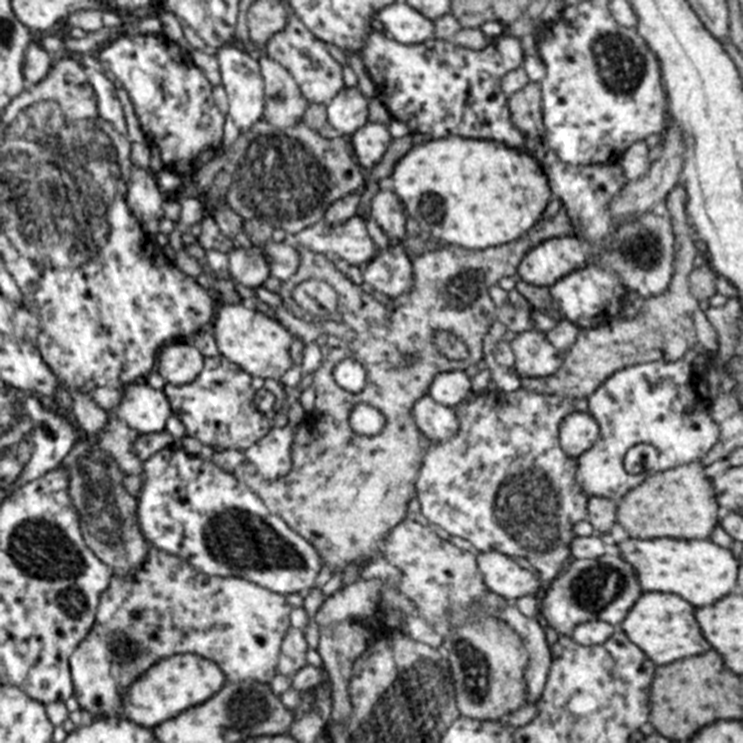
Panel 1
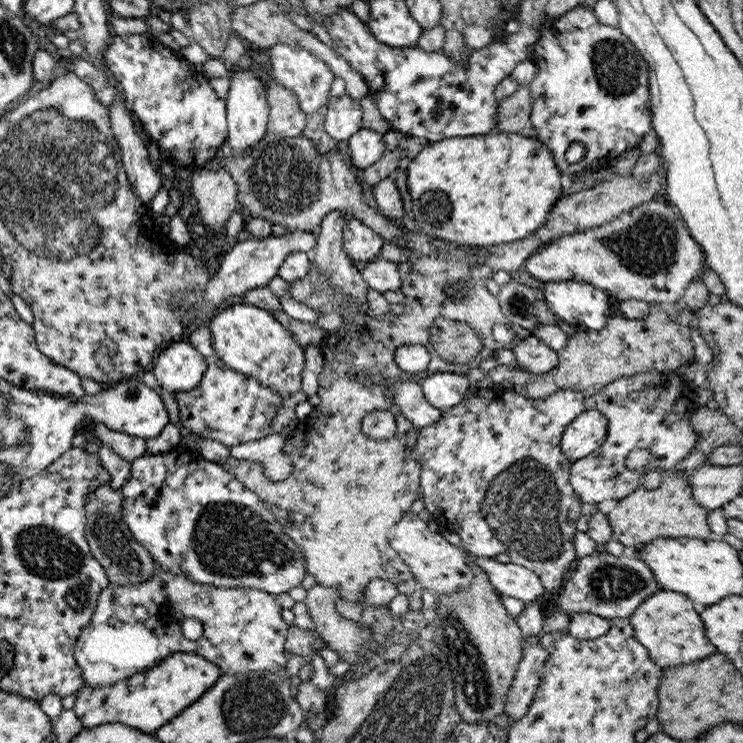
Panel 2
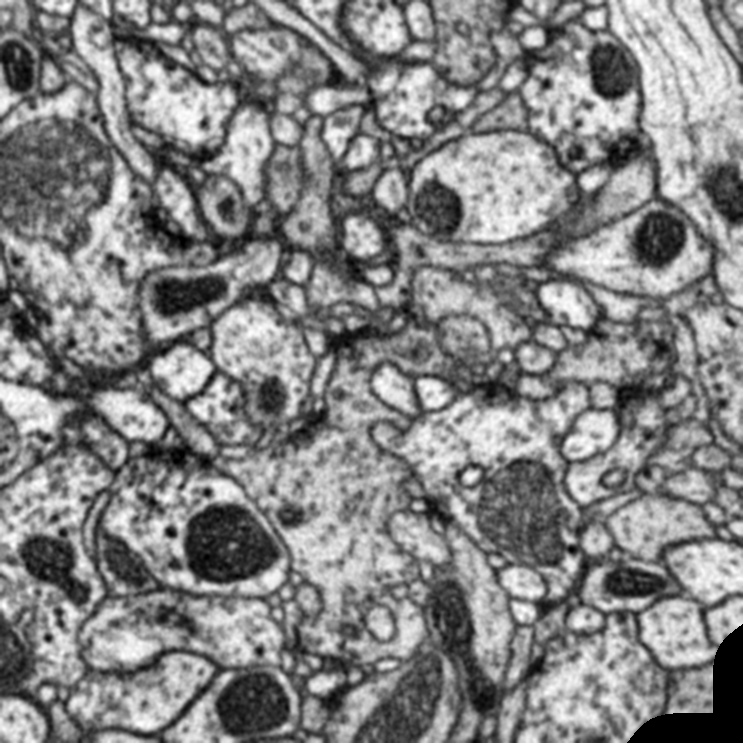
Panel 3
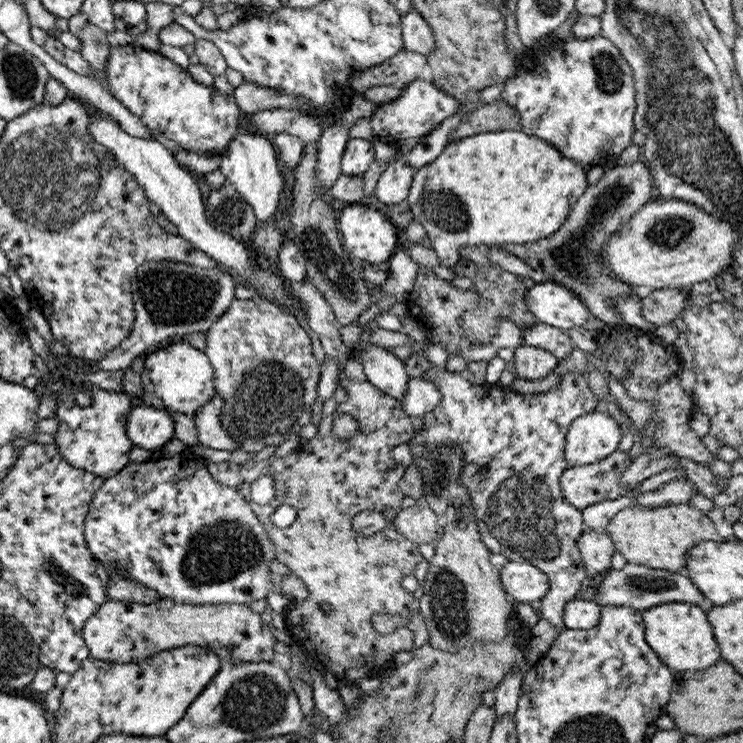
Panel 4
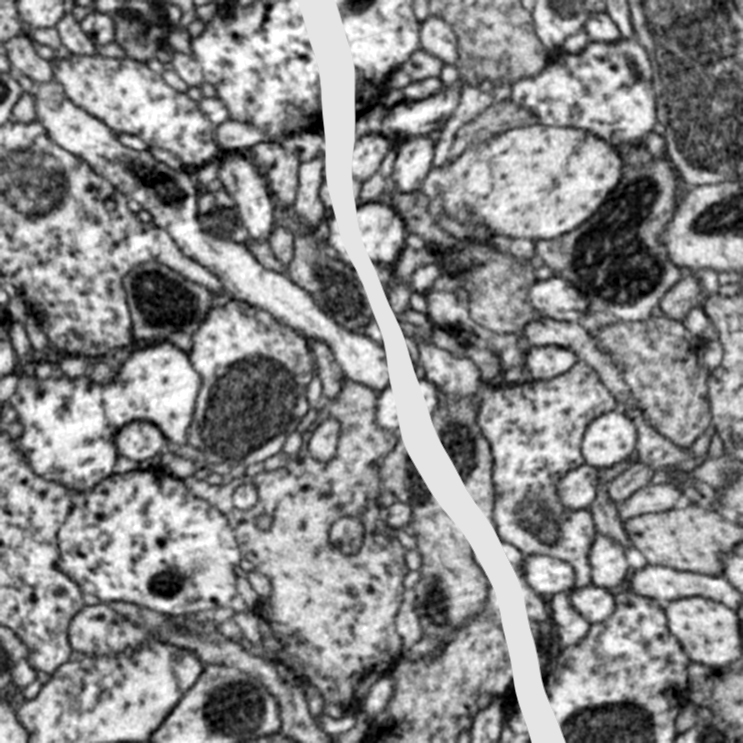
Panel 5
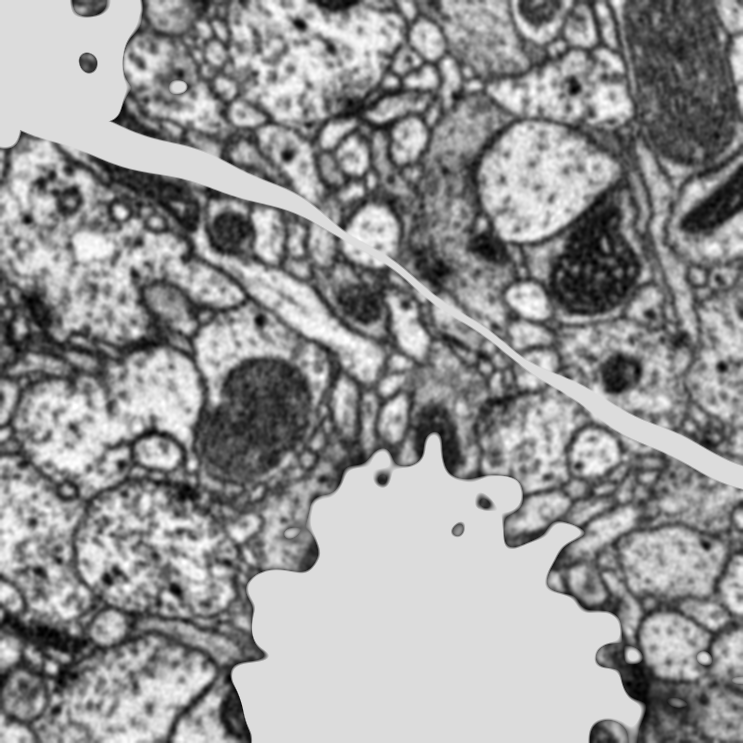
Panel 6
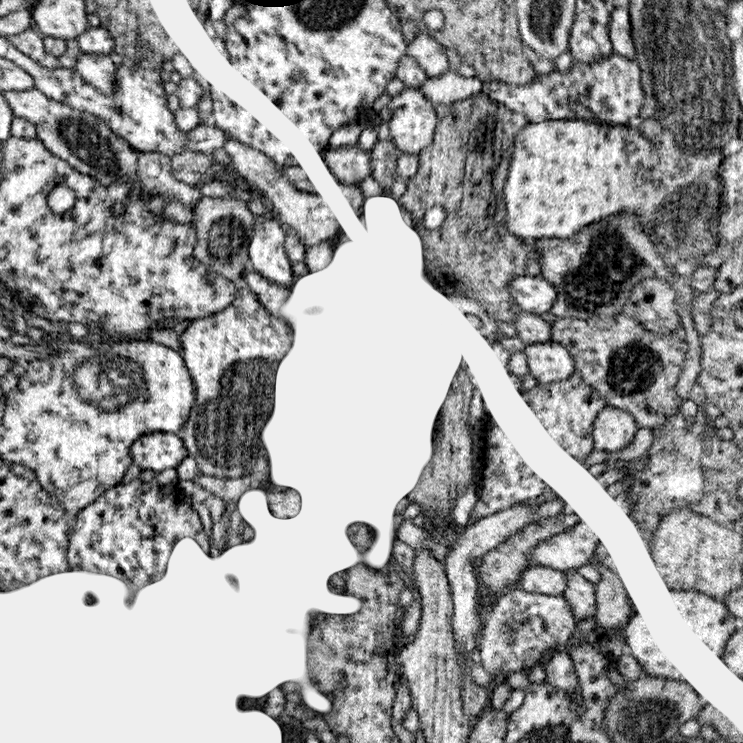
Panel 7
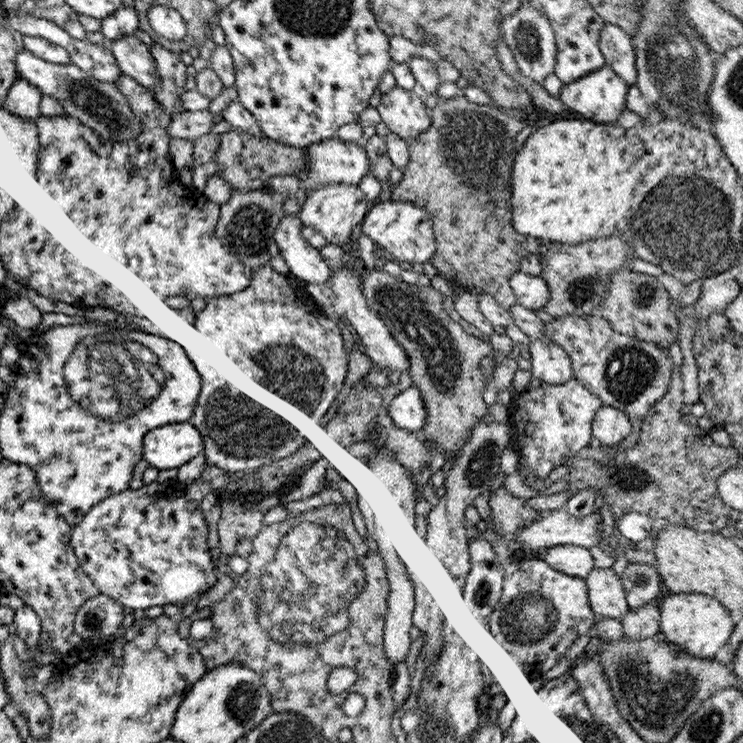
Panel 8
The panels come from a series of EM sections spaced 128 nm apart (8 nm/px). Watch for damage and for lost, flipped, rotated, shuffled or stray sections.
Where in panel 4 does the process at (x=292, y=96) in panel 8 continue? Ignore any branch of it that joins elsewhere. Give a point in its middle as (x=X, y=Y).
(x=306, y=52)

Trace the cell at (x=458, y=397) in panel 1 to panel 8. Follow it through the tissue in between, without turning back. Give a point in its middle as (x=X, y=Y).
(x=407, y=408)

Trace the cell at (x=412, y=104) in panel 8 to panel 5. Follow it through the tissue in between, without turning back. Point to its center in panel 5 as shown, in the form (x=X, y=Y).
(x=413, y=159)

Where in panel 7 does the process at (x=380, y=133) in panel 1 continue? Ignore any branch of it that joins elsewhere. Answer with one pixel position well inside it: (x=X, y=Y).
(x=350, y=164)

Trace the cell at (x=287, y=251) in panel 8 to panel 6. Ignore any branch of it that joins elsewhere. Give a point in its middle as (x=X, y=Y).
(x=265, y=221)

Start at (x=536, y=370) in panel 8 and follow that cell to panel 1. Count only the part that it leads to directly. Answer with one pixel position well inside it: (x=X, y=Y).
(x=534, y=356)

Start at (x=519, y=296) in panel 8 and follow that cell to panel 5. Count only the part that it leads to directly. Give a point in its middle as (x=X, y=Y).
(x=556, y=300)

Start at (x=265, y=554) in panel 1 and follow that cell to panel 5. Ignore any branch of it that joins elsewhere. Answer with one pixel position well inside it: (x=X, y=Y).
(x=138, y=538)

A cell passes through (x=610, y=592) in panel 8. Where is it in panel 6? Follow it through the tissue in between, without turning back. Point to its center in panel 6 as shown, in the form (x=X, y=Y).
(x=582, y=581)

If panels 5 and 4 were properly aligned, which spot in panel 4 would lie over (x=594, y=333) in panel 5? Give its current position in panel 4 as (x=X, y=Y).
(x=574, y=339)

